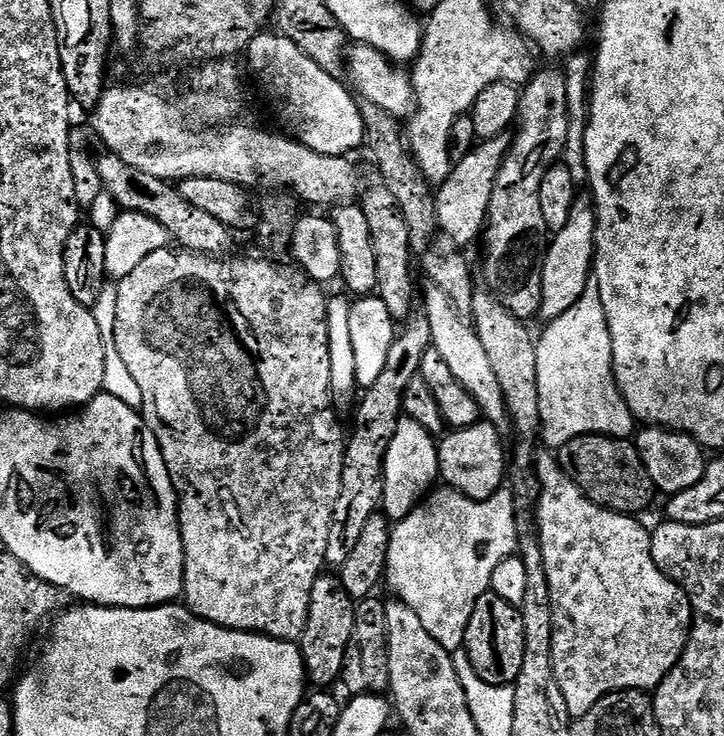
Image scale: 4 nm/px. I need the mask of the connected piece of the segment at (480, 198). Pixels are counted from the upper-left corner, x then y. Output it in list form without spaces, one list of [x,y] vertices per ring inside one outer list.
[[[507,135],[479,141],[476,147],[470,150],[470,154],[466,154],[466,158],[462,158],[462,162],[452,165],[452,172],[446,178],[446,182],[442,182],[435,189],[439,231],[442,233],[443,239],[452,241],[461,250],[467,249],[467,244],[472,244],[475,240],[477,243],[485,231],[488,223],[490,198],[492,197],[498,174],[504,165],[504,157],[507,156],[509,147],[510,140]]]

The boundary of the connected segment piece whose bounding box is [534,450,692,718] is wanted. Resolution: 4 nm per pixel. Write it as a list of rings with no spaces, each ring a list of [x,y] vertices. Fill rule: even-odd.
[[[544,450],[536,457],[536,477],[540,483],[540,497],[536,500],[536,534],[542,546],[542,562],[546,566],[546,578],[550,586],[550,602],[554,610],[554,642],[552,657],[554,658],[554,678],[558,678],[558,686],[562,689],[562,698],[566,698],[566,710],[569,717],[575,718],[586,714],[606,694],[618,692],[621,688],[638,688],[654,690],[670,674],[670,670],[680,661],[688,634],[692,630],[692,603],[688,595],[664,573],[652,557],[652,534],[639,524],[637,517],[623,512],[612,512],[609,508],[598,506],[583,490],[569,478],[560,465],[559,459],[551,451]]]

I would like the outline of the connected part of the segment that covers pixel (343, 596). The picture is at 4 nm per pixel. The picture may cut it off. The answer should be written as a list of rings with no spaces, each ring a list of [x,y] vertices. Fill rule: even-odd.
[[[321,575],[314,582],[314,590],[310,594],[310,610],[306,628],[298,641],[298,647],[304,659],[304,675],[309,685],[320,690],[328,690],[332,683],[339,681],[344,674],[346,650],[350,638],[354,634],[354,618],[356,610],[354,601],[339,578],[335,575]]]

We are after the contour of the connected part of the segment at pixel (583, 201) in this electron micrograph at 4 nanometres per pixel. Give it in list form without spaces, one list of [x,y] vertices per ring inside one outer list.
[[[577,195],[570,222],[562,226],[560,232],[551,237],[548,253],[544,255],[544,269],[542,270],[542,302],[538,313],[541,321],[547,322],[558,318],[586,290],[586,286],[594,276],[594,261],[596,258],[596,214],[594,204],[587,195]]]

